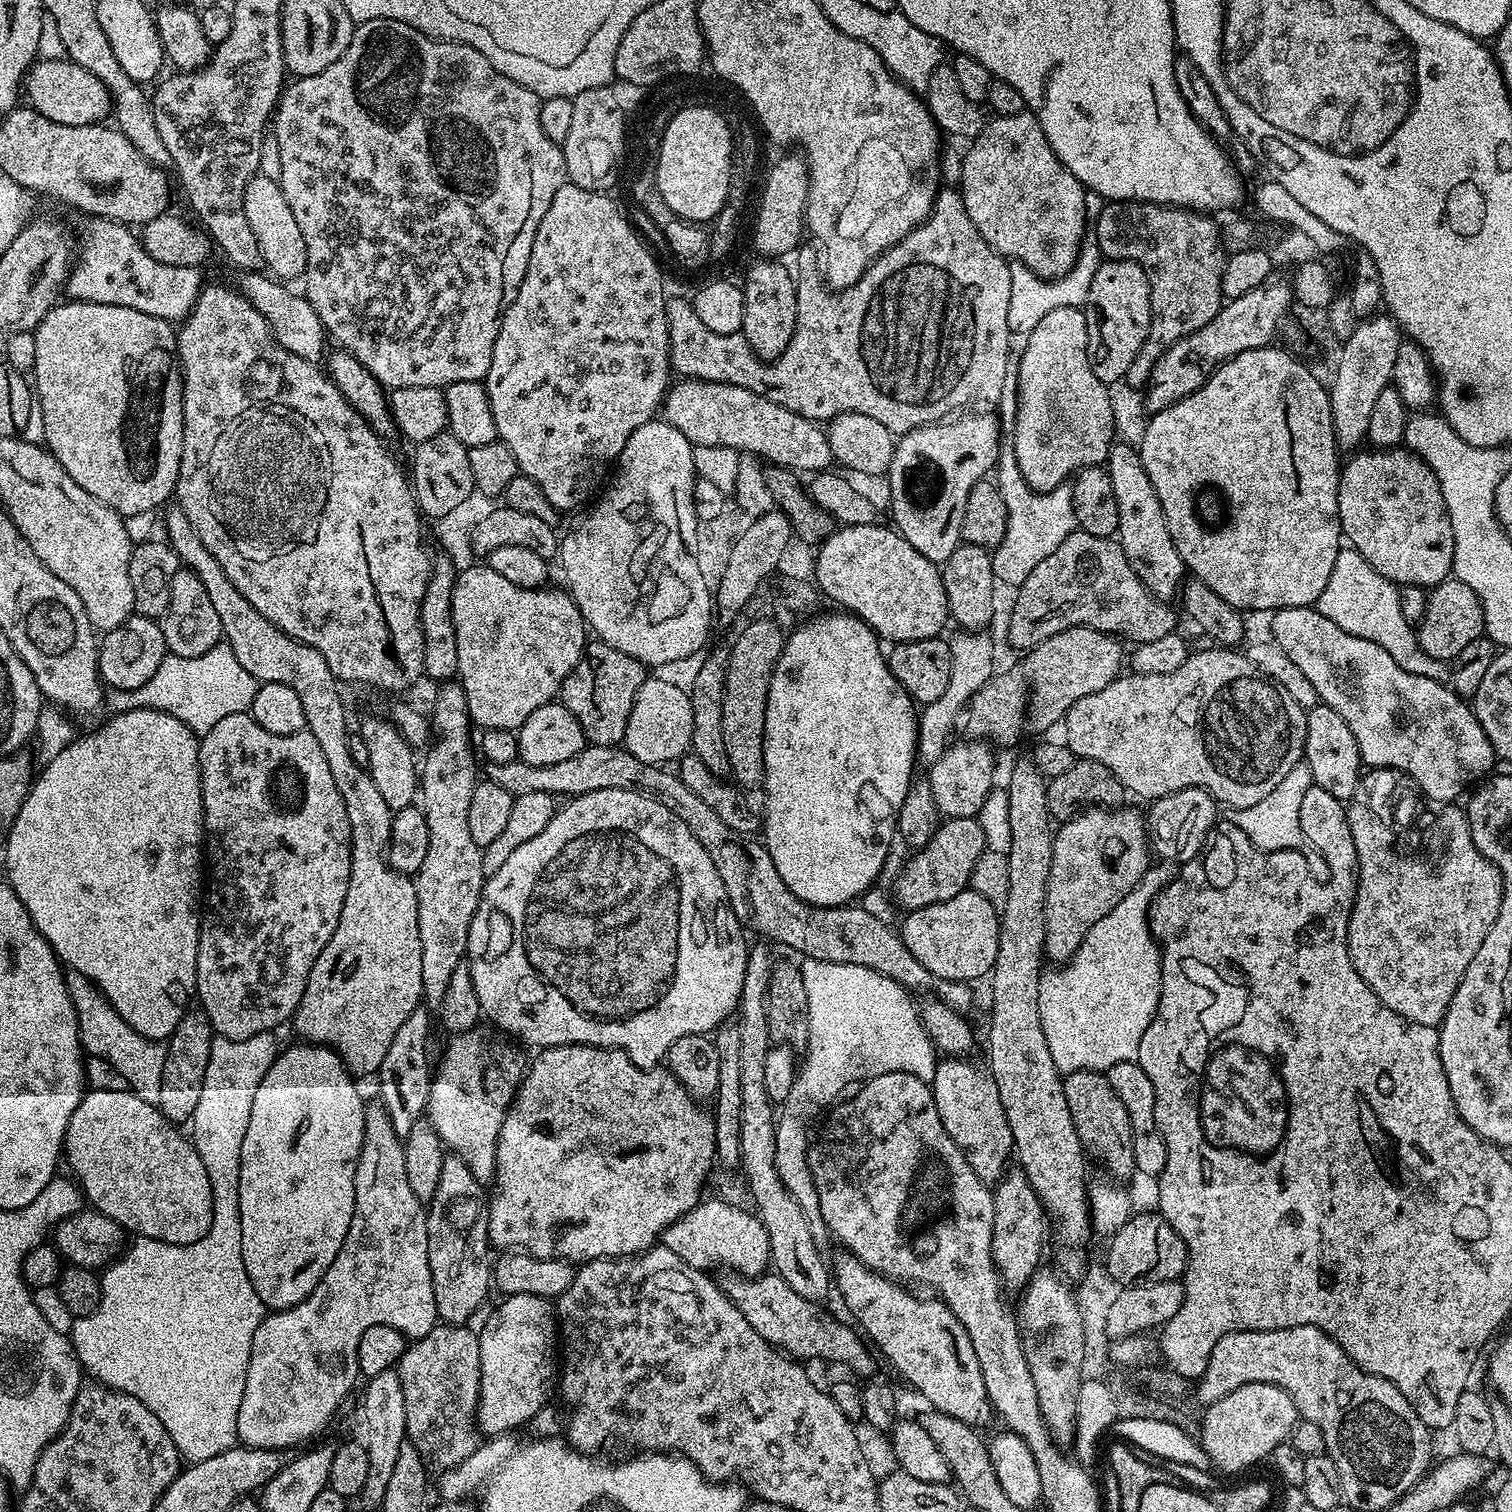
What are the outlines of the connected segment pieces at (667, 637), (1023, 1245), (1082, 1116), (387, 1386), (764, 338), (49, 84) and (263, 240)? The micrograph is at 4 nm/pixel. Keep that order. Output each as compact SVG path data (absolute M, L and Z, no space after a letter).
M654 418L642 426L638 426L630 434L626 446L620 452L620 458L614 465L616 477L603 489L602 495L591 505L592 513L581 522L577 528L572 528L568 533L563 533L562 539L558 544L558 561L560 568L564 571L566 591L571 596L572 601L578 606L587 627L592 628L597 637L605 640L610 646L620 648L622 654L630 654L638 662L645 666L655 666L660 663L673 662L687 655L699 653L704 647L703 644L708 640L708 627L712 624L712 612L714 613L714 592L707 588L702 580L701 571L698 570L696 553L684 541L684 532L695 533L696 530L696 511L692 505L694 498L694 486L698 479L694 470L694 458L692 457L693 444L674 426L670 426L663 418Z
M1018 1166L1005 1171L994 1186L994 1230L992 1231L992 1262L1000 1273L1003 1287L1019 1293L1028 1285L1028 1279L1036 1273L1044 1252L1044 1220L1046 1213L1036 1191L1030 1186L1030 1178Z
M1094 1070L1067 1073L1064 1076L1064 1089L1066 1106L1070 1106L1070 1114L1074 1118L1074 1130L1078 1130L1078 1138L1087 1155L1091 1159L1093 1156L1094 1159L1101 1160L1109 1177L1124 1182L1128 1175L1136 1172L1136 1163L1132 1149L1130 1114L1126 1114L1122 1098L1114 1094L1114 1086L1110 1086L1107 1075Z
M396 1368L367 1377L365 1384L368 1385L360 1396L360 1409L356 1412L355 1435L362 1438L366 1458L370 1458L370 1471L366 1474L366 1486L362 1486L358 1500L368 1508L379 1509L384 1503L394 1462L398 1462L398 1450L402 1450L406 1442L406 1401L402 1394L402 1378Z
M760 258L754 263L742 282L744 289L743 335L750 348L764 361L776 360L785 352L797 324L797 290L795 277L781 261Z
M37 59L28 70L22 85L26 93L27 103L38 114L50 118L50 122L58 122L62 126L90 126L109 119L112 111L112 95L90 74L90 70L82 70L73 60Z
M259 174L250 177L246 182L244 209L250 221L250 230L254 230L254 238L258 238L258 250L264 259L263 267L273 277L284 282L292 282L295 276L296 279L303 277L308 261L306 242L302 242L302 230L298 230L298 222L290 210L290 202L286 202L286 194L282 194L279 180Z

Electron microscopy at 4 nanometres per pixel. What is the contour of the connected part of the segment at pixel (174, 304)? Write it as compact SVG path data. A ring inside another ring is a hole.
M89 216L86 223L88 228L84 228L78 232L78 255L75 257L74 263L71 266L71 272L68 275L66 283L66 292L72 300L80 300L83 304L113 304L114 306L130 306L130 310L142 310L142 314L150 314L154 318L162 318L169 322L183 321L185 316L190 314L190 310L194 306L194 302L198 298L201 288L204 287L206 280L205 277L200 277L202 274L200 268L187 268L186 266L166 266L166 262L157 262L154 258L150 258L150 254L146 254L141 237L136 236L131 227L127 224L119 224L116 220L107 220L101 216Z

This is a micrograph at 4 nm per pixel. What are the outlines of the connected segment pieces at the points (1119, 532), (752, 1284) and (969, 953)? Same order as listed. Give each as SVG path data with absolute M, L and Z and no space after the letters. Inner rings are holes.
M1127 442L1113 443L1112 449L1108 451L1106 469L1118 510L1118 524L1114 536L1122 546L1134 574L1142 578L1144 587L1155 596L1164 598L1167 597L1167 592L1179 593L1186 580L1186 569L1170 538L1162 502L1158 502L1158 494L1150 482L1150 474L1146 474L1142 466L1139 451Z
M731 1270L725 1271L721 1276L724 1277L719 1277L720 1289L728 1295L730 1302L734 1302L734 1306L738 1306L738 1310L742 1310L742 1318L746 1318L746 1322L750 1322L750 1326L754 1326L754 1330L758 1330L758 1334L762 1334L765 1342L773 1348L801 1361L833 1360L836 1364L853 1368L863 1378L871 1377L875 1373L872 1371L876 1364L868 1353L869 1345L865 1337L855 1327L847 1328L842 1321L823 1316L813 1301L790 1290L790 1286L786 1286L781 1276L742 1276Z
M965 890L954 894L952 900L938 902L930 906L911 909L904 920L902 935L905 946L914 958L932 974L935 979L963 980L975 982L979 976L987 977L991 973L998 954L998 934L1000 933L1000 917L994 914L990 902L982 898L982 894Z

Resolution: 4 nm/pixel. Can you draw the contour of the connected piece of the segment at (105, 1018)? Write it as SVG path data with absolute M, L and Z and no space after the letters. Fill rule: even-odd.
M65 967L63 973L66 990L70 994L70 1002L77 1018L81 1049L87 1055L89 1052L96 1060L105 1060L125 1080L123 1083L138 1094L138 1098L158 1105L167 1043L138 1034L138 1030L134 1030L126 1022L126 1018L122 1018L118 1010L114 1010L114 1006L110 1006L110 1002L90 982L90 978L86 978L86 974L78 974L78 970L69 967Z

